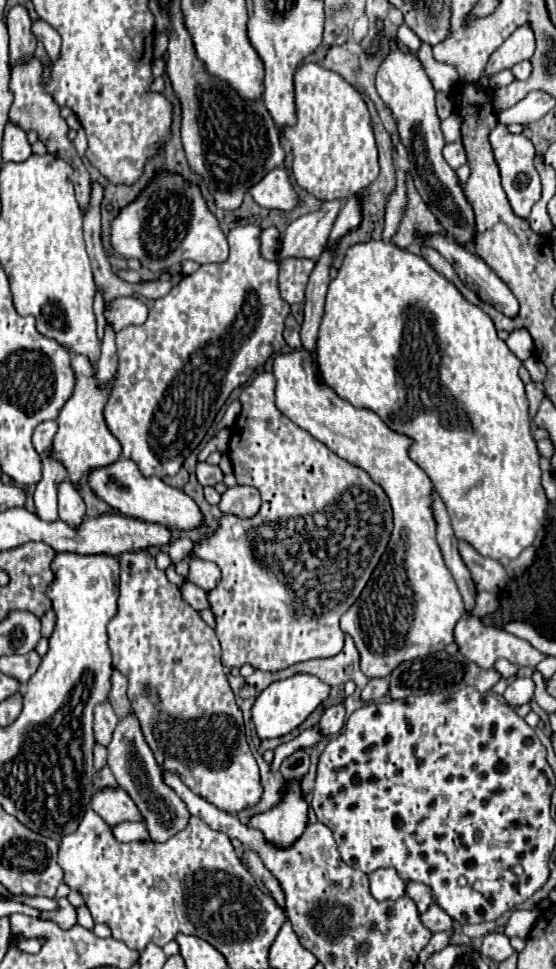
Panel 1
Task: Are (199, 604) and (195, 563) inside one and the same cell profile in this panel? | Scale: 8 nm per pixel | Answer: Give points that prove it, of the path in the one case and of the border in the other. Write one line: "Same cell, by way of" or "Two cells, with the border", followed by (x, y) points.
Two cells, with the border (187, 581), (191, 582), (192, 584), (195, 584), (196, 586), (199, 586), (200, 588), (202, 588), (202, 590), (205, 590), (208, 593)

